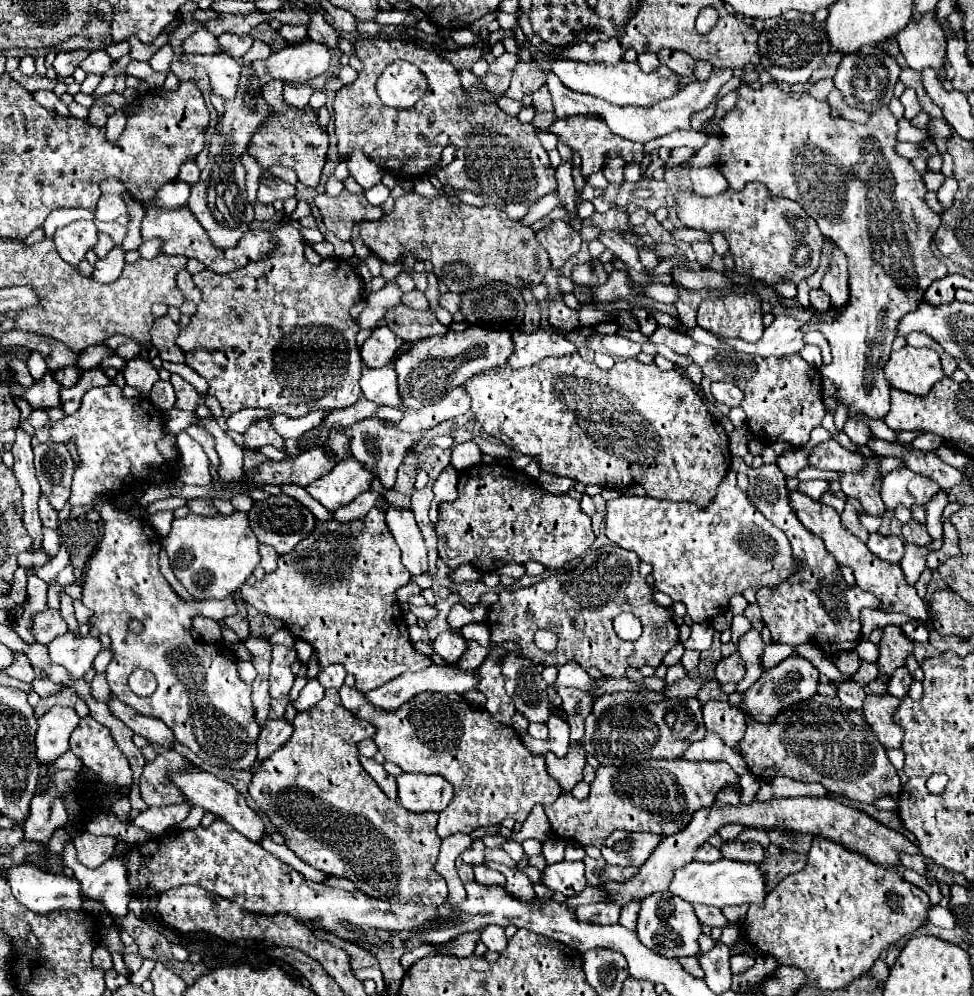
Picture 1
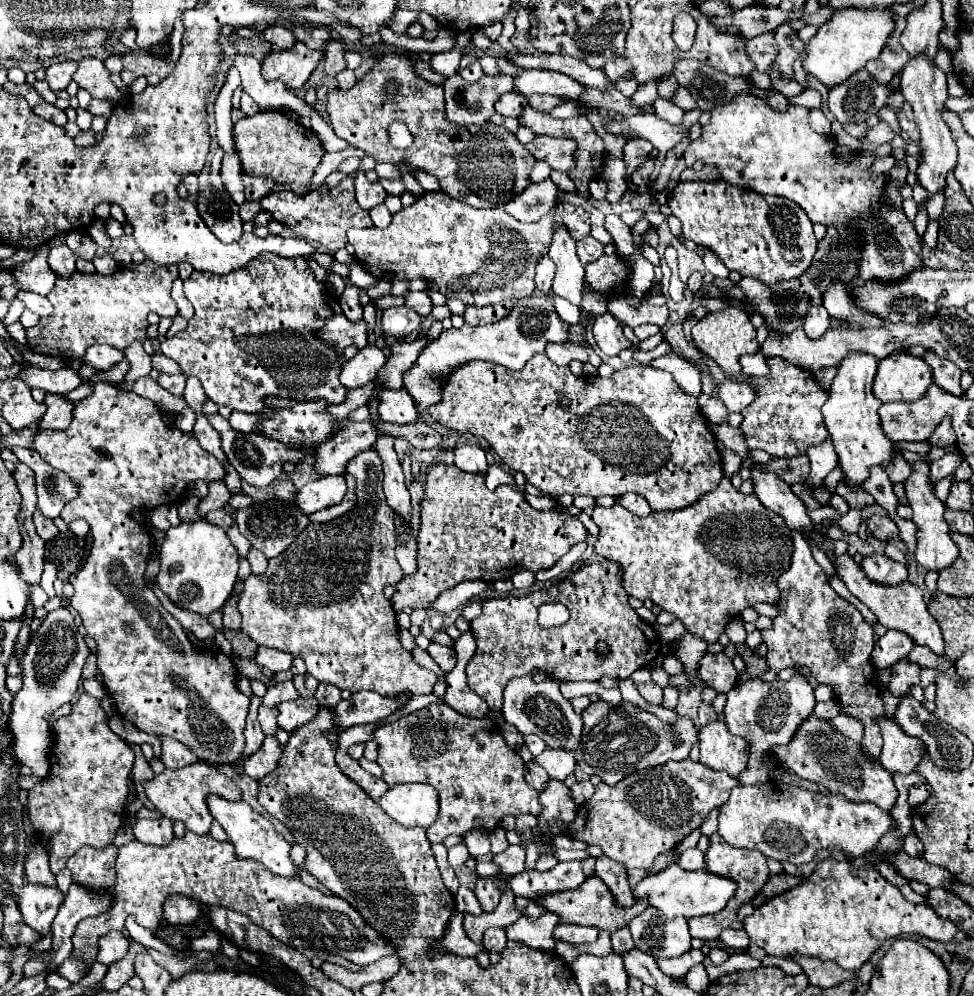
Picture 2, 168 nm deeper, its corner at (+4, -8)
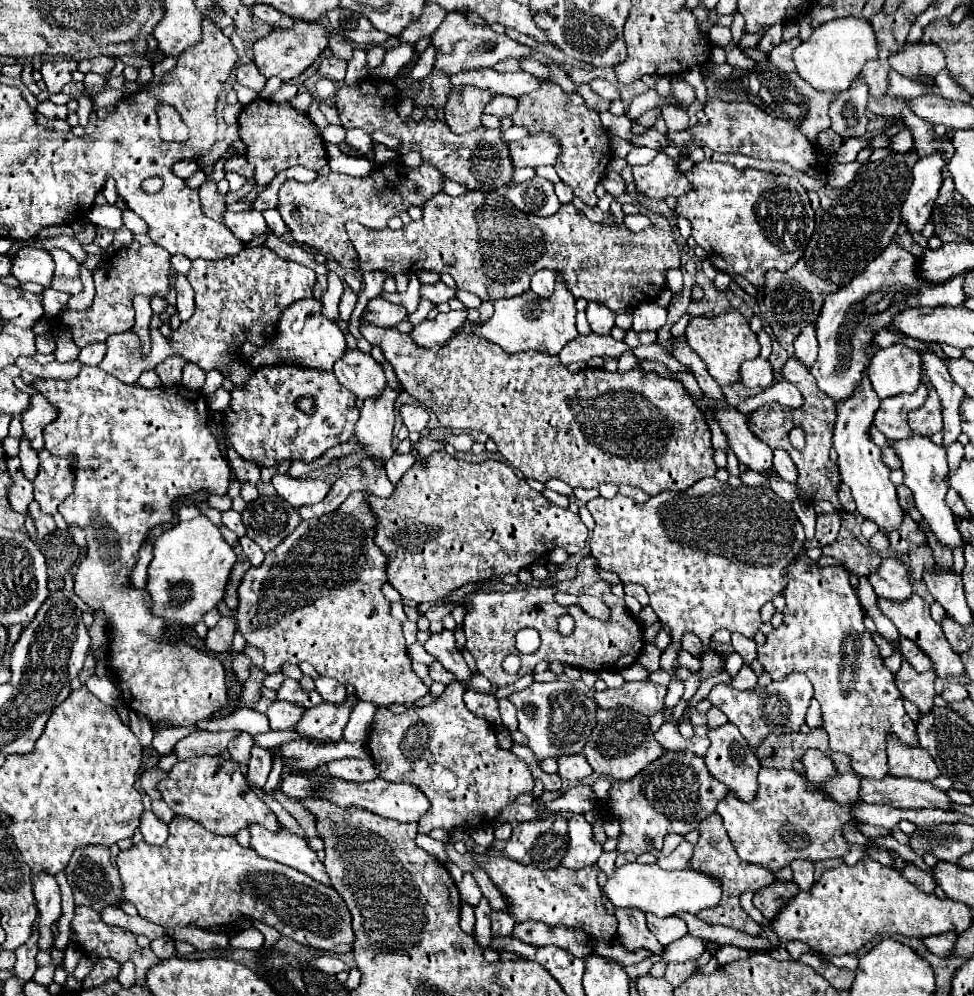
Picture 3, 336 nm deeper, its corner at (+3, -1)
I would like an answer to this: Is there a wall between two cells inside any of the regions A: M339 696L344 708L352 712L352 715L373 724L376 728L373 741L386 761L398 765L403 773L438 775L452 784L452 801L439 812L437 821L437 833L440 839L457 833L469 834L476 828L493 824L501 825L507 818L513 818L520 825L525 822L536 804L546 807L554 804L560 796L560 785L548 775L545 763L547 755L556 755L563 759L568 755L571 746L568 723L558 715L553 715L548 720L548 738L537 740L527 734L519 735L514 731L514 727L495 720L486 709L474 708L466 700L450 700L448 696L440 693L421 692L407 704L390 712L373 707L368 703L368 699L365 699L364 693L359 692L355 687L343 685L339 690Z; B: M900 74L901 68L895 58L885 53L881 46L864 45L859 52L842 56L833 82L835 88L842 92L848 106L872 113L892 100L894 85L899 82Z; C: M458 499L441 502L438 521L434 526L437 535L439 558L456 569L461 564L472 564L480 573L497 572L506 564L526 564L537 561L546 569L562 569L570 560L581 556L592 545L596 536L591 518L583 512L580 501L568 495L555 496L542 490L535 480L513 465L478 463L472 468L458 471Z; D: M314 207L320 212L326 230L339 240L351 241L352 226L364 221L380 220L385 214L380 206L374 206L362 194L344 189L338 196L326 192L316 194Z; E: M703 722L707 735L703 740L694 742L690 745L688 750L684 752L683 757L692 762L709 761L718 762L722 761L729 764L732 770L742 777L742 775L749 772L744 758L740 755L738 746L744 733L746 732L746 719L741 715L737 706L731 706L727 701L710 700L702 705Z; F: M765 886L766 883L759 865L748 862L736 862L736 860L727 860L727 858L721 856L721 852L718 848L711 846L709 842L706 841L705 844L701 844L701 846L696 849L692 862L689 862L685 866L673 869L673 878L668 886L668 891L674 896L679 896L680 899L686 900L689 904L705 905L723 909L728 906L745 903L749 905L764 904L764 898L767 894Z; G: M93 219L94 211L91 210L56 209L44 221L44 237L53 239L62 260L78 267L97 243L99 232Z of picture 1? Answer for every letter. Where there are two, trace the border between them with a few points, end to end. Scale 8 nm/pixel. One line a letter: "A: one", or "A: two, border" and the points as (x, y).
A: two, border (521, 735), (520, 738), (523, 745), (532, 754), (544, 757)
B: one
C: one
D: one
E: two, border (708, 734), (716, 734), (727, 745), (737, 749)
F: two, border (722, 858), (720, 857), (711, 862), (694, 860)
G: two, border (92, 221), (90, 219), (72, 220), (61, 227), (54, 234), (53, 238)

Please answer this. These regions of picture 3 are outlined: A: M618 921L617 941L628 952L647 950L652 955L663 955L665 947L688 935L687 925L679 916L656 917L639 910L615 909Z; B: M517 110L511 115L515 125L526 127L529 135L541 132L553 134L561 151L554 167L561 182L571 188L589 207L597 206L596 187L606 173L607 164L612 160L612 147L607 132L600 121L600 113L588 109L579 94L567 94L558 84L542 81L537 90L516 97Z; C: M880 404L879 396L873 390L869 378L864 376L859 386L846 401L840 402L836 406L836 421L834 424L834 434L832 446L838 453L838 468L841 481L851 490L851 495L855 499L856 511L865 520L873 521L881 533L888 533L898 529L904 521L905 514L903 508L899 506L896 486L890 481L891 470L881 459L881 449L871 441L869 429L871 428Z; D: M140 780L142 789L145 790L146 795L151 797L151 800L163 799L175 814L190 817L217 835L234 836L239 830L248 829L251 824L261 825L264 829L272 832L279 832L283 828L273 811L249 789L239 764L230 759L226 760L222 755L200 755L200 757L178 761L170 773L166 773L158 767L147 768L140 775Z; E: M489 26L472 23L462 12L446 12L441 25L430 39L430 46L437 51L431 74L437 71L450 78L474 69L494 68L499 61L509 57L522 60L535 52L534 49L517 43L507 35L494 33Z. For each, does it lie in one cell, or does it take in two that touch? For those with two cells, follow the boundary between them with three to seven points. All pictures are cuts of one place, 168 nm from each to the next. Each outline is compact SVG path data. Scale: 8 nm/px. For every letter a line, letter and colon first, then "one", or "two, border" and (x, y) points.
A: two, border (646, 914), (645, 923), (648, 930), (664, 947)
B: one
C: one
D: two, border (168, 773), (157, 786), (162, 798)
E: one

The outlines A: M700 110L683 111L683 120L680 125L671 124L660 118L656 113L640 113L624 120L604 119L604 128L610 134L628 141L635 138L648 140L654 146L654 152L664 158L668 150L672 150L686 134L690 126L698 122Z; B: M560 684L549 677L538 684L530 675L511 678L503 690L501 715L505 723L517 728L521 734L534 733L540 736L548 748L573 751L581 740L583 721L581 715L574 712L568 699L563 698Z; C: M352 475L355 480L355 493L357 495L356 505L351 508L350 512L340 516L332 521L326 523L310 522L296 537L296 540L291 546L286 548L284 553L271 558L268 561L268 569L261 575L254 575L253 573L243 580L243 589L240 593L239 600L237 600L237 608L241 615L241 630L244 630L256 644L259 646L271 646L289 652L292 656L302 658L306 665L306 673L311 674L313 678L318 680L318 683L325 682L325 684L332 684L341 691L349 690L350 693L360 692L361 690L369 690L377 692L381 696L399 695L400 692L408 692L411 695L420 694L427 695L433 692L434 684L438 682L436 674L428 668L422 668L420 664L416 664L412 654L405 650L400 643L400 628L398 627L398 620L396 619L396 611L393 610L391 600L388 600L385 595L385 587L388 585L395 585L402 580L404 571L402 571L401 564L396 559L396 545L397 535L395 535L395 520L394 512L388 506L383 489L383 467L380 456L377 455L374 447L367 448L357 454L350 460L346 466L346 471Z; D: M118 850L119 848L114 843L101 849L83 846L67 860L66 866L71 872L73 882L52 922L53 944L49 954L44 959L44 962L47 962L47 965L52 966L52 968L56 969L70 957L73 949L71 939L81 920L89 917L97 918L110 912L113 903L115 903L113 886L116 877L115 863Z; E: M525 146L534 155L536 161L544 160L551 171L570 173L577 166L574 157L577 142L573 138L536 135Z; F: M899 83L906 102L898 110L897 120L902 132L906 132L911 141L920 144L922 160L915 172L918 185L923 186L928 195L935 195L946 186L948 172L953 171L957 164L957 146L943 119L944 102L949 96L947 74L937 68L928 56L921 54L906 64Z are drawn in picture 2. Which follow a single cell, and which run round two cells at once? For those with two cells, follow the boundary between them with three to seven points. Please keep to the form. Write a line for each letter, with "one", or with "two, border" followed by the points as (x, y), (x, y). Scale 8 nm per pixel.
A: one
B: one
C: one
D: two, border (73, 882), (76, 881), (81, 886), (90, 887), (95, 890), (112, 889)
E: one
F: two, border (906, 102), (911, 107), (913, 120), (919, 134), (918, 142)

